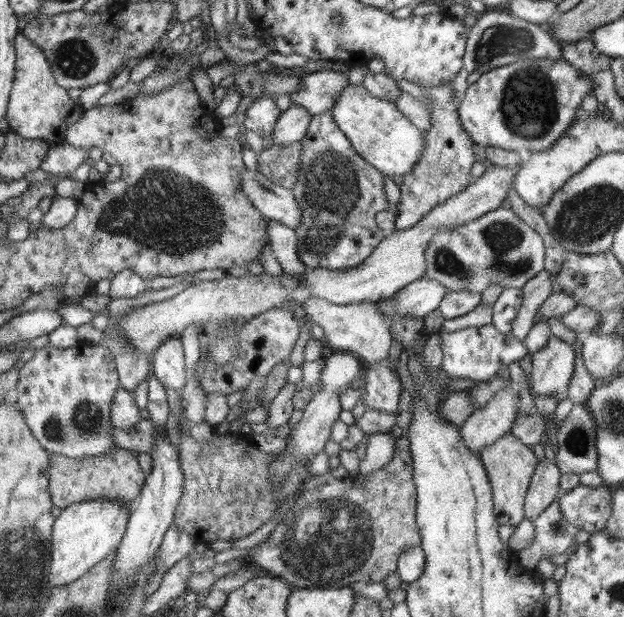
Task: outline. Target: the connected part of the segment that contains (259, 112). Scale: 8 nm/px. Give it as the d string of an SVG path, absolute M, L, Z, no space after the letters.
M273 96L257 98L247 108L243 125L247 130L257 133L264 140L273 134L281 110Z

